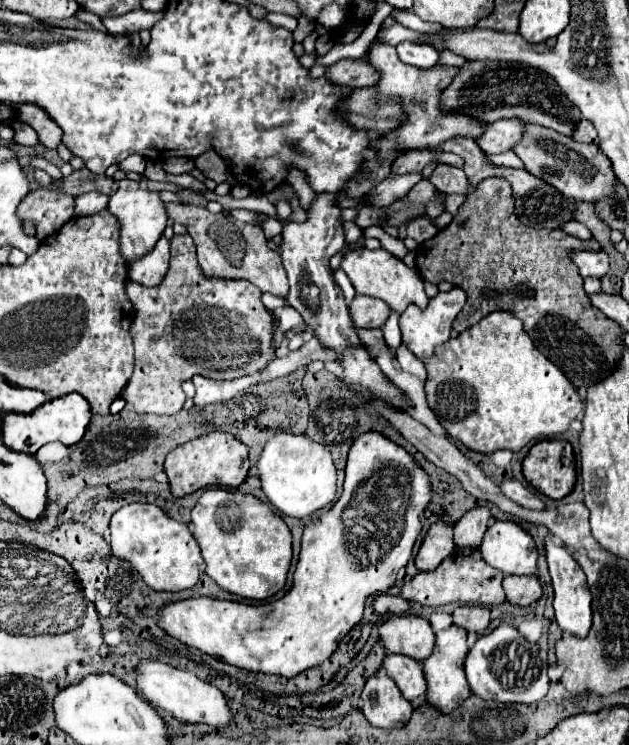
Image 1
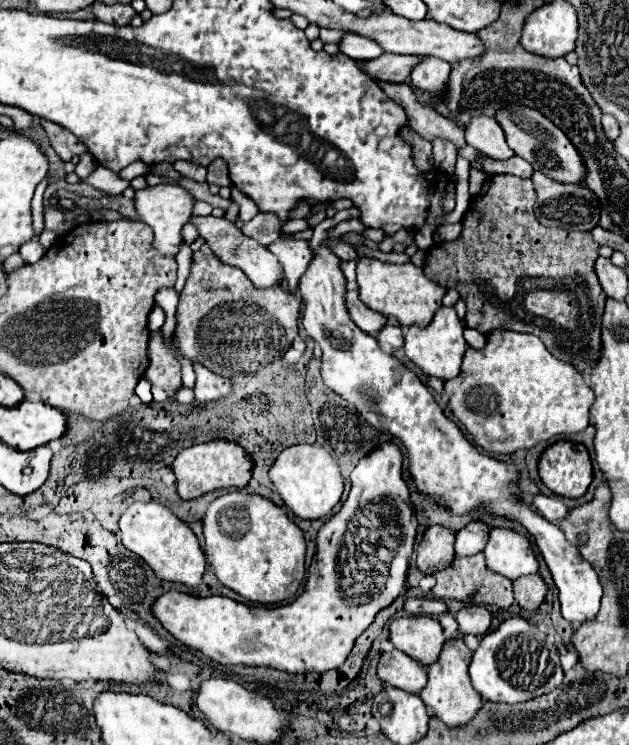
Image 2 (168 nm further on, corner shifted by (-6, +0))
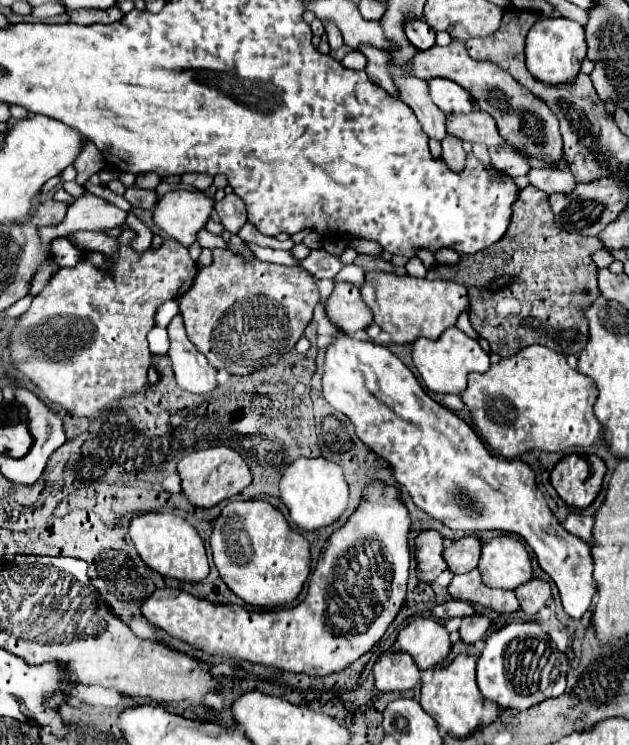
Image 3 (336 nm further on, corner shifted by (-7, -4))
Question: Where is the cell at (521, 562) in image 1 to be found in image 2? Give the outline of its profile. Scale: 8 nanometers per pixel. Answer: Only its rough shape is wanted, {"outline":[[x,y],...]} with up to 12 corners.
{"outline":[[491,529],[489,569],[511,581],[539,569],[529,539]]}

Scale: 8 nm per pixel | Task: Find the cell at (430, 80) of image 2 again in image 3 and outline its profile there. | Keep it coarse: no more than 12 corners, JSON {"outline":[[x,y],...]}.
{"outline":[[448,79],[428,81],[432,101],[448,113],[472,111],[470,95]]}

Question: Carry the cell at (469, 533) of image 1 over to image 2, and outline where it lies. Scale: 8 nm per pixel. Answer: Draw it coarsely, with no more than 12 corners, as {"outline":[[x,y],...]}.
{"outline":[[471,521],[455,535],[455,553],[479,553],[489,525]]}

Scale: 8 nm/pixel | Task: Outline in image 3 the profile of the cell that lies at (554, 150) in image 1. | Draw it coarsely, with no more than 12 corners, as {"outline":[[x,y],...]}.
{"outline":[[464,43],[418,51],[424,81],[464,87],[498,133],[532,157],[562,159],[558,119]]}

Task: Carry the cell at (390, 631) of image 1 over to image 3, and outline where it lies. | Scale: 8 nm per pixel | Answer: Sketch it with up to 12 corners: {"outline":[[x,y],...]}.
{"outline":[[424,617],[398,633],[422,671],[452,649],[446,627]]}

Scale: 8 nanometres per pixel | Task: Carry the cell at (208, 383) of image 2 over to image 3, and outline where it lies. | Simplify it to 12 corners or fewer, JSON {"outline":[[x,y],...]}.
{"outline":[[182,315],[170,321],[168,357],[178,385],[210,393],[216,369],[188,341]]}

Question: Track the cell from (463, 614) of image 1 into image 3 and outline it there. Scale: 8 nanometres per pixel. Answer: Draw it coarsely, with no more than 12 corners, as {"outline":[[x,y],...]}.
{"outline":[[484,615],[464,617],[460,637],[476,643],[486,635],[490,619]]}

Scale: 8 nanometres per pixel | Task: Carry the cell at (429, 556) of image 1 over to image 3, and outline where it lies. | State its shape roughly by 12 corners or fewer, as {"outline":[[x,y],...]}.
{"outline":[[422,531],[414,547],[418,579],[432,583],[446,569],[442,535]]}

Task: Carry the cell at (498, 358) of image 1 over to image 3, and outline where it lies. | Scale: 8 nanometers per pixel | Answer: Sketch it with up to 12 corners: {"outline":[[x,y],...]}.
{"outline":[[530,345],[470,373],[506,459],[602,443],[596,383]]}

